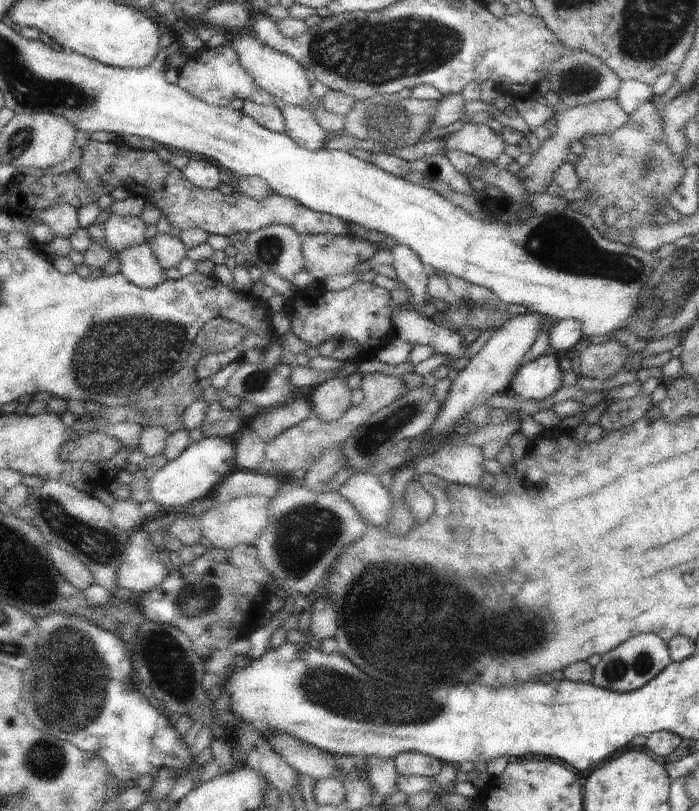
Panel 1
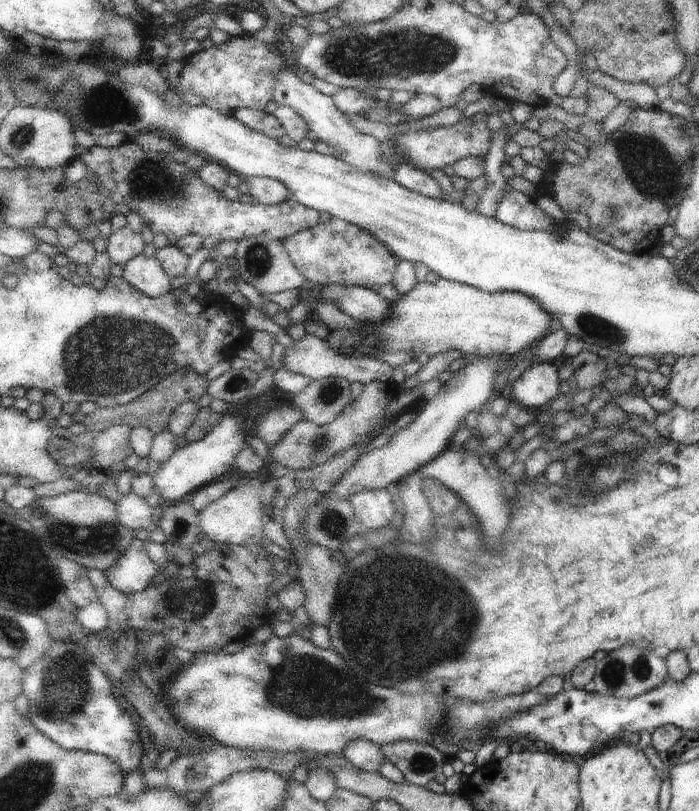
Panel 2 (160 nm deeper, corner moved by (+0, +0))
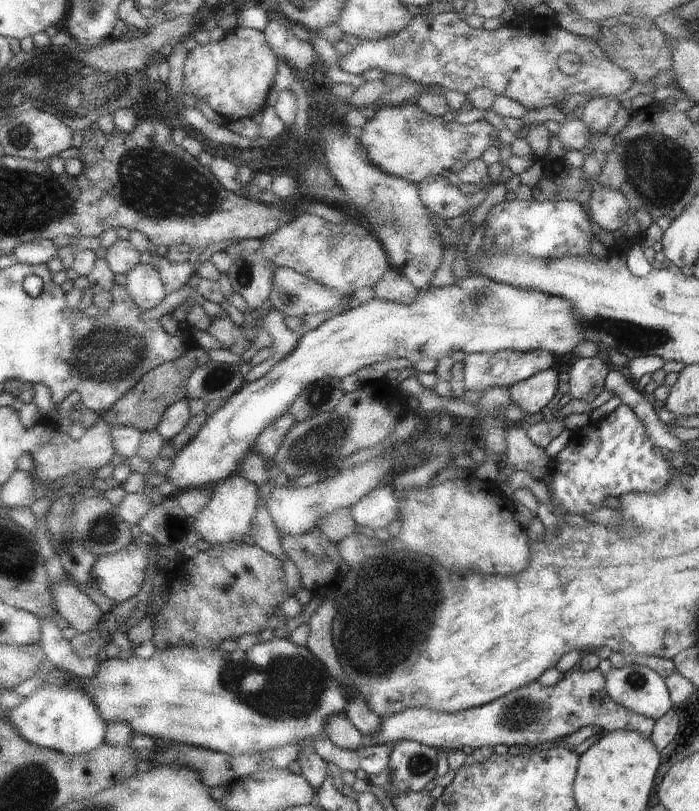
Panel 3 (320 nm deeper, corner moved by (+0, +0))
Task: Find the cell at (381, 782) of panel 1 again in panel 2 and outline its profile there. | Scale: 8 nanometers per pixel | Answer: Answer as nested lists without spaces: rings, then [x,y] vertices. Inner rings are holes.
[[[354,739],[340,754],[347,758],[358,770],[379,772],[386,759],[378,744],[366,739]]]

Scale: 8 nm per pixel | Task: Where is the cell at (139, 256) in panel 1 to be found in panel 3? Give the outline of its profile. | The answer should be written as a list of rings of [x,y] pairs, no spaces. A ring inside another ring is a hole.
[[[138,263],[126,275],[126,288],[129,288],[138,308],[150,310],[158,306],[166,296],[164,283],[158,271],[150,264]]]

